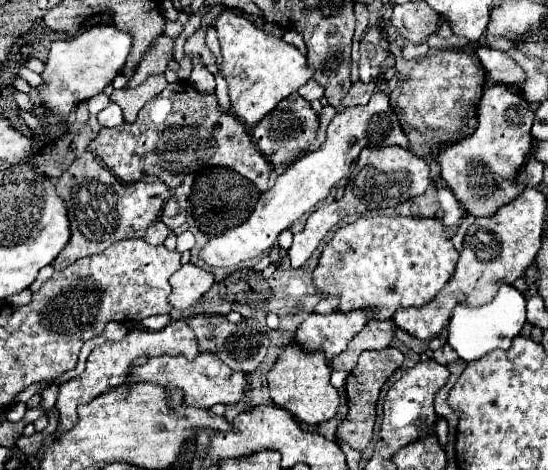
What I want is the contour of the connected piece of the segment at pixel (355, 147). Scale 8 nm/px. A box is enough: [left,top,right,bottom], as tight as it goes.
[201,93,409,267]

